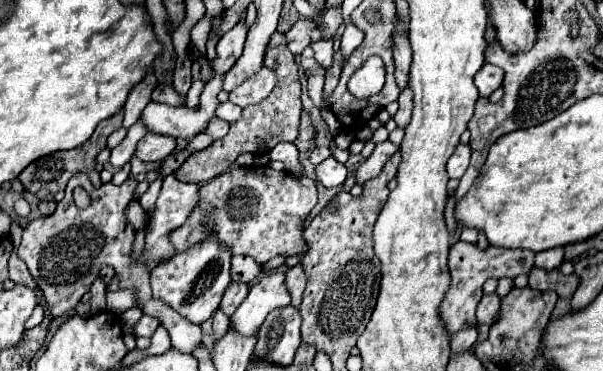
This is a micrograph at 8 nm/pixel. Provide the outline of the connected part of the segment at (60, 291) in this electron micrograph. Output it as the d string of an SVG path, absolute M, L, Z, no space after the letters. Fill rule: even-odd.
M75 173L71 177L71 181L67 183L67 189L65 189L65 197L63 201L57 205L55 213L49 215L49 217L41 217L41 219L35 219L31 221L25 231L23 231L23 239L21 239L21 245L17 249L17 255L27 263L29 267L29 273L33 277L37 277L37 285L41 287L41 291L45 293L47 297L47 303L53 311L53 317L63 317L67 315L71 309L75 309L75 305L79 303L79 299L91 289L91 283L97 279L99 275L99 269L103 265L111 265L117 275L119 275L119 289L133 289L135 291L135 299L139 305L147 303L151 299L151 285L149 285L149 269L145 263L137 263L131 253L133 253L133 241L135 241L135 229L133 225L127 221L125 217L125 209L127 205L131 203L133 199L133 191L135 191L135 185L137 181L135 179L127 179L123 185L115 185L115 183L103 183L101 187L93 187L89 177L85 173ZM81 185L83 189L87 189L87 193L91 195L91 205L87 209L77 209L75 203L73 203L73 189ZM49 257L57 259L49 265Z

